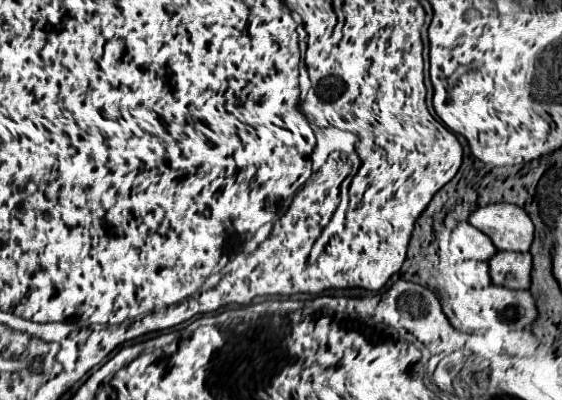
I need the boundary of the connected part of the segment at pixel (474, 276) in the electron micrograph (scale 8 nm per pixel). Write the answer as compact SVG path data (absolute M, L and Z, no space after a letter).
M461 261L457 263L457 277L469 287L485 287L491 283L485 261Z

